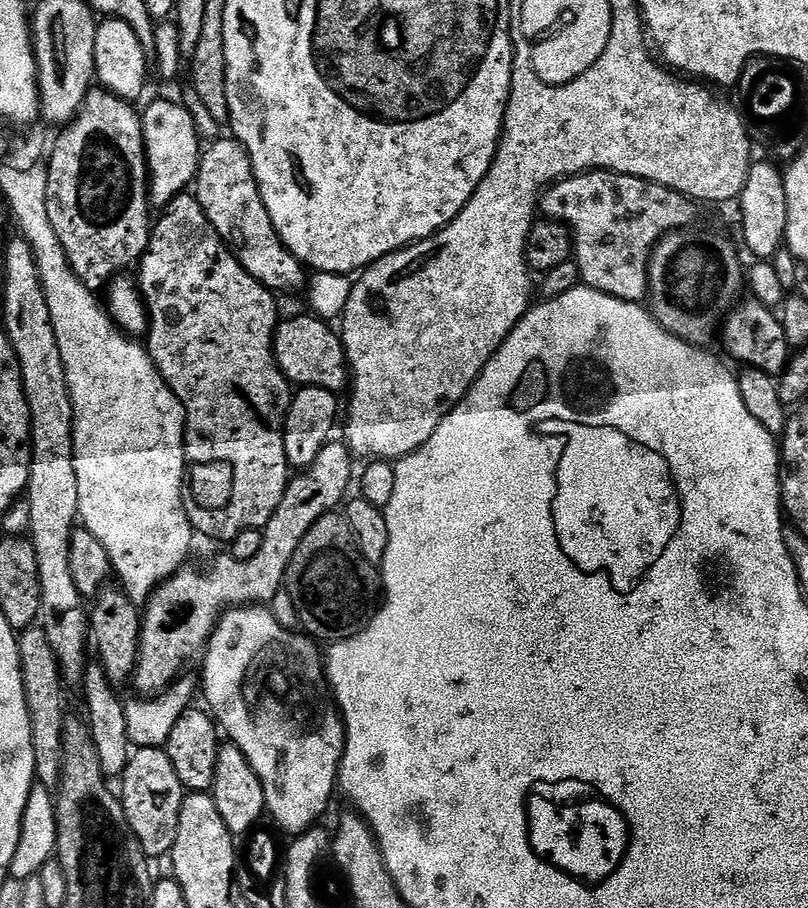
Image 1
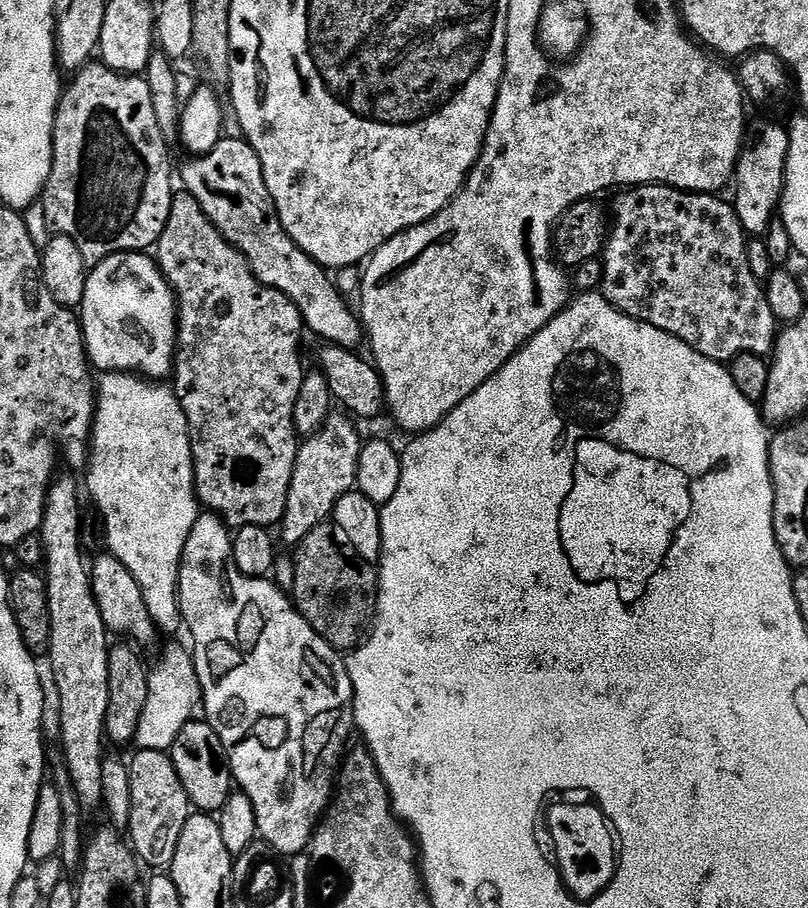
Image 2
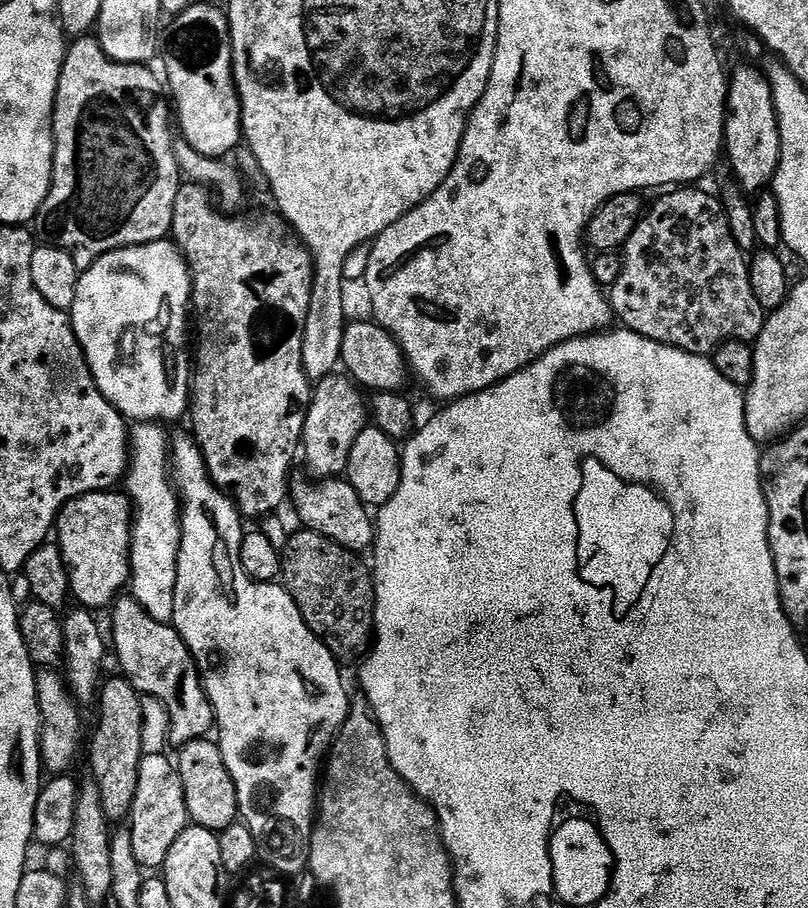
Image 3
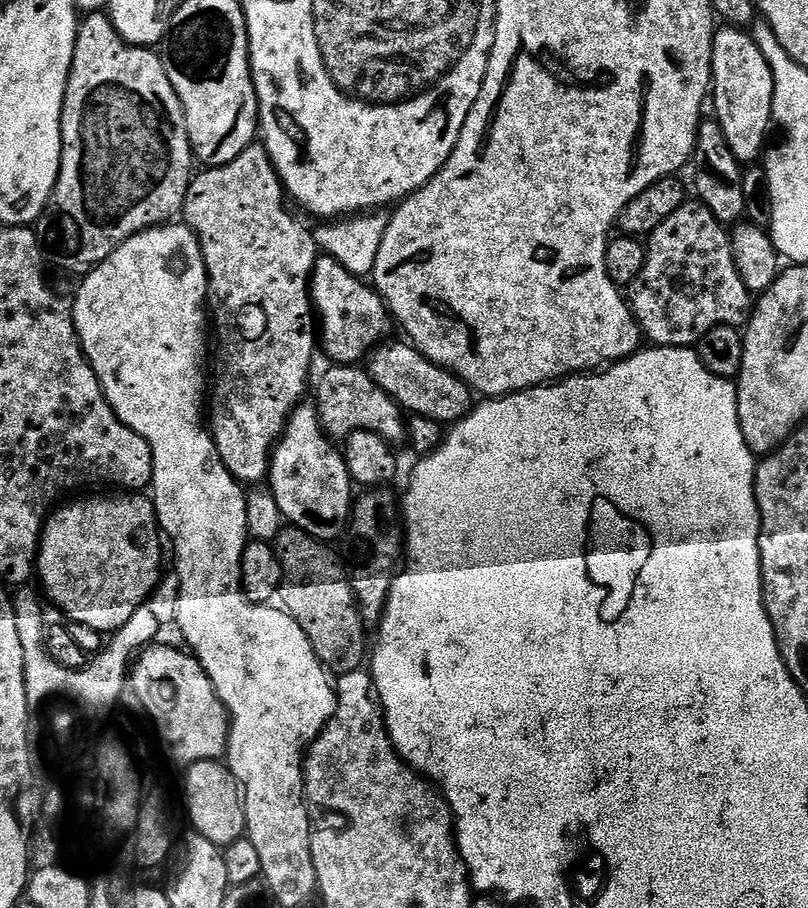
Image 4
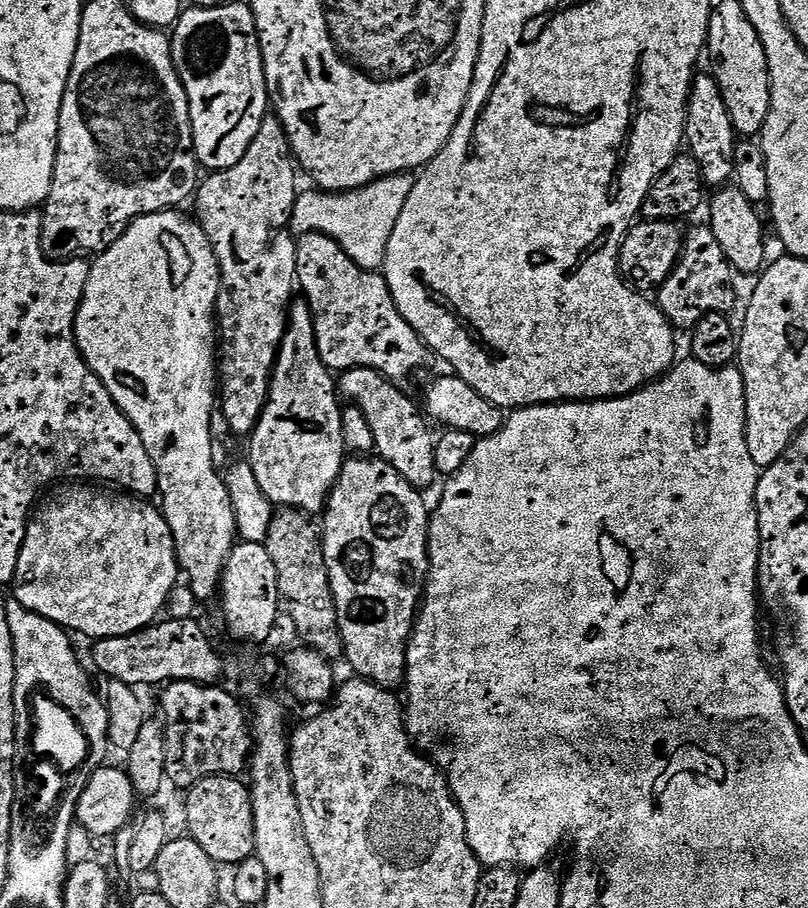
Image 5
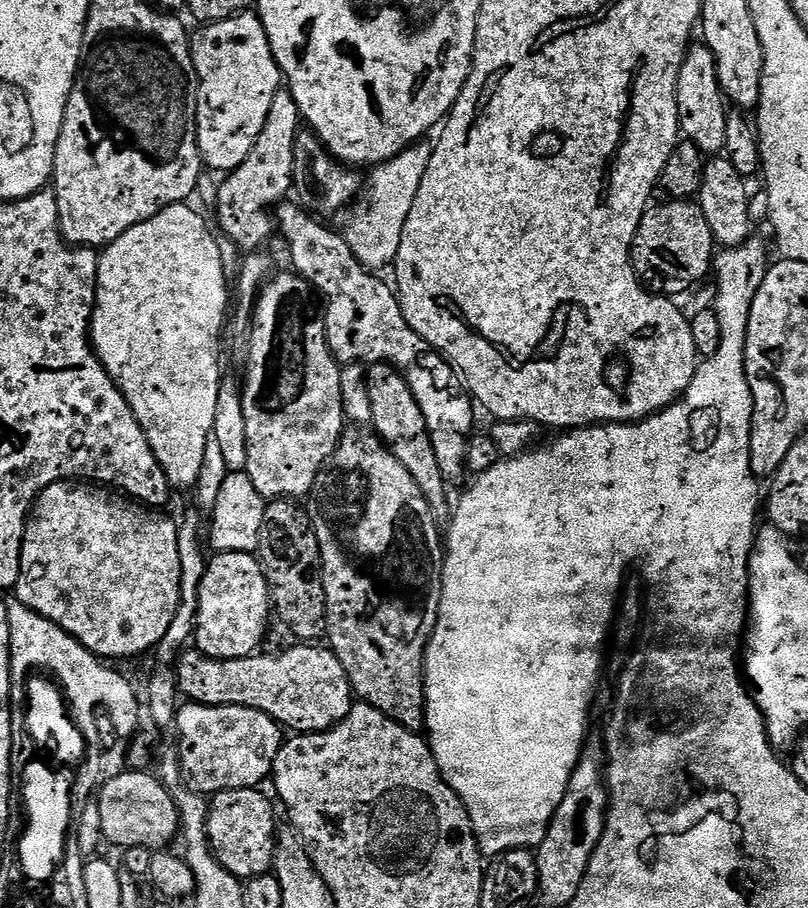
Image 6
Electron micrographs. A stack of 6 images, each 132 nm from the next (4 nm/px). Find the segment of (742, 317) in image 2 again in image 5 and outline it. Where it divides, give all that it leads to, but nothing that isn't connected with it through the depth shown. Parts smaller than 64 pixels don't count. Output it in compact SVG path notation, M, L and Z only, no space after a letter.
M707 226L689 227L680 260L658 289L658 303L673 325L691 330L706 314L731 313L731 308L736 304L736 279L737 273L726 254L722 254L722 246L718 246L718 238L714 238L712 229Z

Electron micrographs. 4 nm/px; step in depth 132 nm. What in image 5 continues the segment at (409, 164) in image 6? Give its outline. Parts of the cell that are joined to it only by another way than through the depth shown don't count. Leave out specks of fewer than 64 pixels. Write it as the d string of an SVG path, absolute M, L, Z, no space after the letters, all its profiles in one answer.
M399 172L349 192L301 191L292 207L291 231L297 237L311 232L326 234L333 244L342 246L359 268L375 272L384 267L390 236L394 234L394 226L398 226L398 214L402 214L402 206L406 206L406 198L410 198L415 185L415 175Z

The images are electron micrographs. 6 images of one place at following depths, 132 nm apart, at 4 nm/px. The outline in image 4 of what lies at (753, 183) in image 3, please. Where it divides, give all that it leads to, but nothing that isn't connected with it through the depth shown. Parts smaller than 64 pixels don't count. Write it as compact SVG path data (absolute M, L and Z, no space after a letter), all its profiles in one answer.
M717 27L712 47L710 104L716 107L714 118L722 126L734 158L742 166L755 165L765 155L768 131L774 128L774 74L770 74L770 62L762 58L762 50L745 29Z

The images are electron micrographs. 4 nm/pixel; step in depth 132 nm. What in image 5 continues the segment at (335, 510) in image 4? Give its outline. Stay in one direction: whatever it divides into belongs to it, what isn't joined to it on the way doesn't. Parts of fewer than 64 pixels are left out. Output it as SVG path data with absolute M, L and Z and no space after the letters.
M296 298L288 305L288 326L284 330L284 337L280 343L280 349L276 355L276 365L272 367L272 381L270 382L270 390L268 391L268 401L260 415L260 421L256 423L256 428L252 431L246 460L251 464L254 475L258 480L258 485L262 488L262 493L269 499L274 506L281 509L298 508L301 512L309 514L320 514L324 511L325 504L328 503L328 495L331 494L332 488L336 485L342 466L346 459L346 449L344 446L344 435L342 434L342 422L344 414L342 411L342 400L338 395L338 380L331 368L326 367L322 362L322 358L318 354L318 342L316 341L316 327L312 321L312 307L308 301L303 298Z

